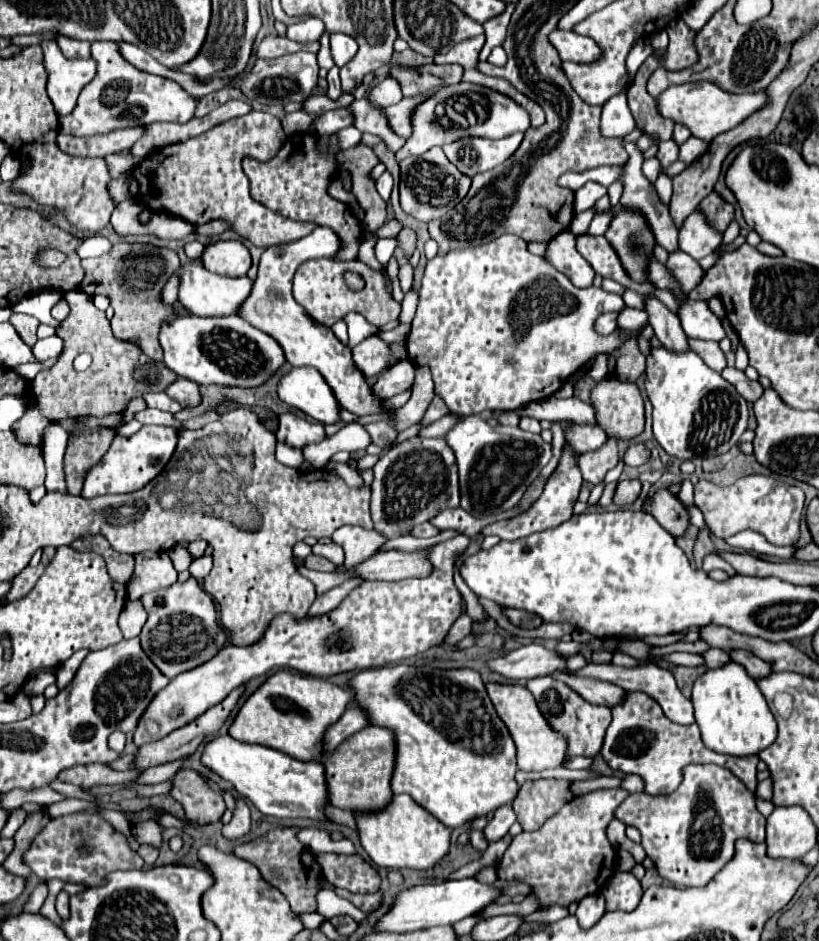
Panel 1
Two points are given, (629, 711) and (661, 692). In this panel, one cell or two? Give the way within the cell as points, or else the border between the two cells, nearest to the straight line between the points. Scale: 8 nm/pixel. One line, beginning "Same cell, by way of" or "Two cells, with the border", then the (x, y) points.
Two cells, with the border (626, 692), (641, 692), (642, 694), (649, 695), (650, 698), (655, 699), (659, 703), (663, 713), (675, 723), (691, 724), (695, 722)

